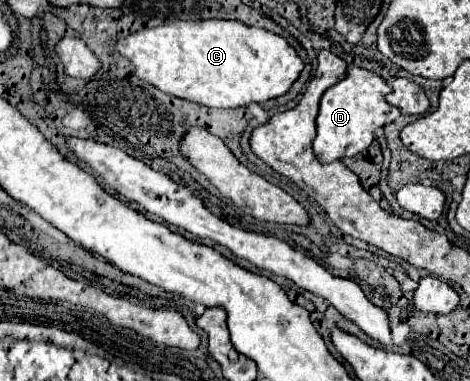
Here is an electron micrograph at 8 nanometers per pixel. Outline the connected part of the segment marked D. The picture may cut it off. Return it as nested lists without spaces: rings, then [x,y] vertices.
[[[350,65],[346,79],[336,83],[336,87],[330,87],[320,101],[320,113],[316,119],[318,135],[314,139],[314,153],[322,163],[332,163],[344,157],[356,157],[362,153],[372,141],[374,131],[378,127],[384,127],[390,121],[396,121],[402,113],[398,107],[392,107],[386,103],[390,87],[374,75],[372,71],[360,69]]]

